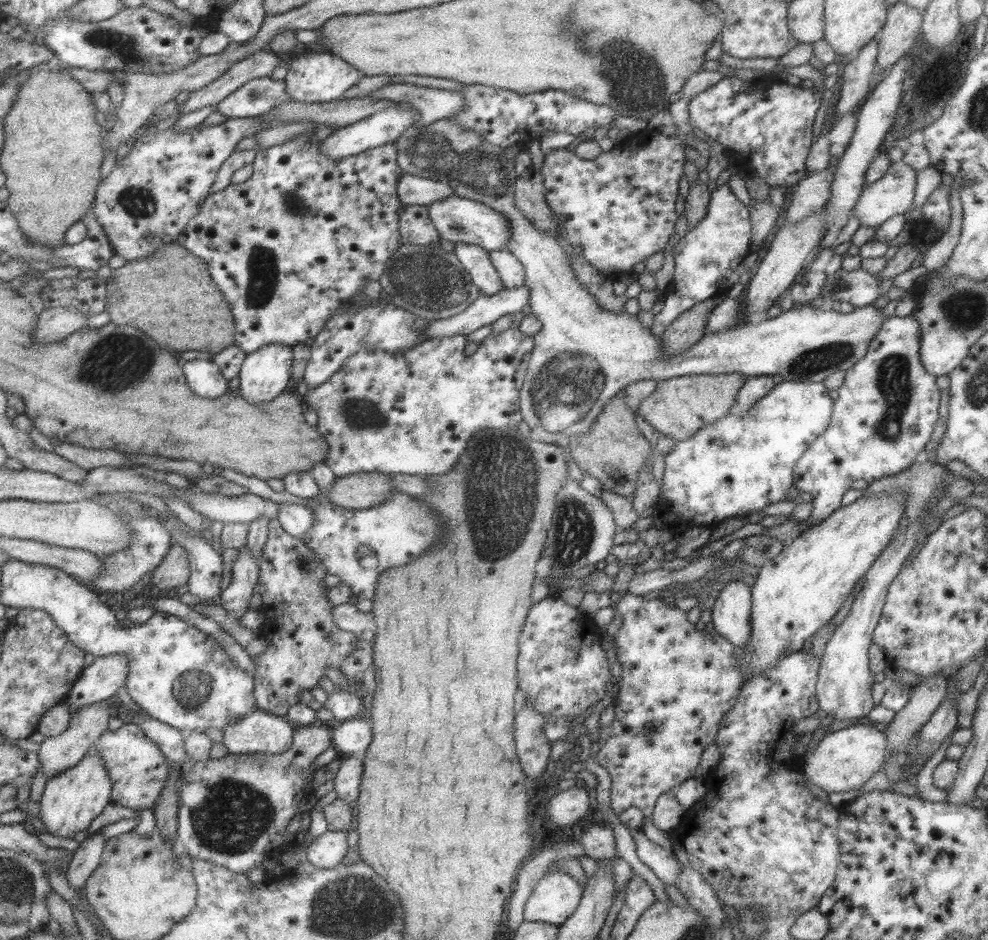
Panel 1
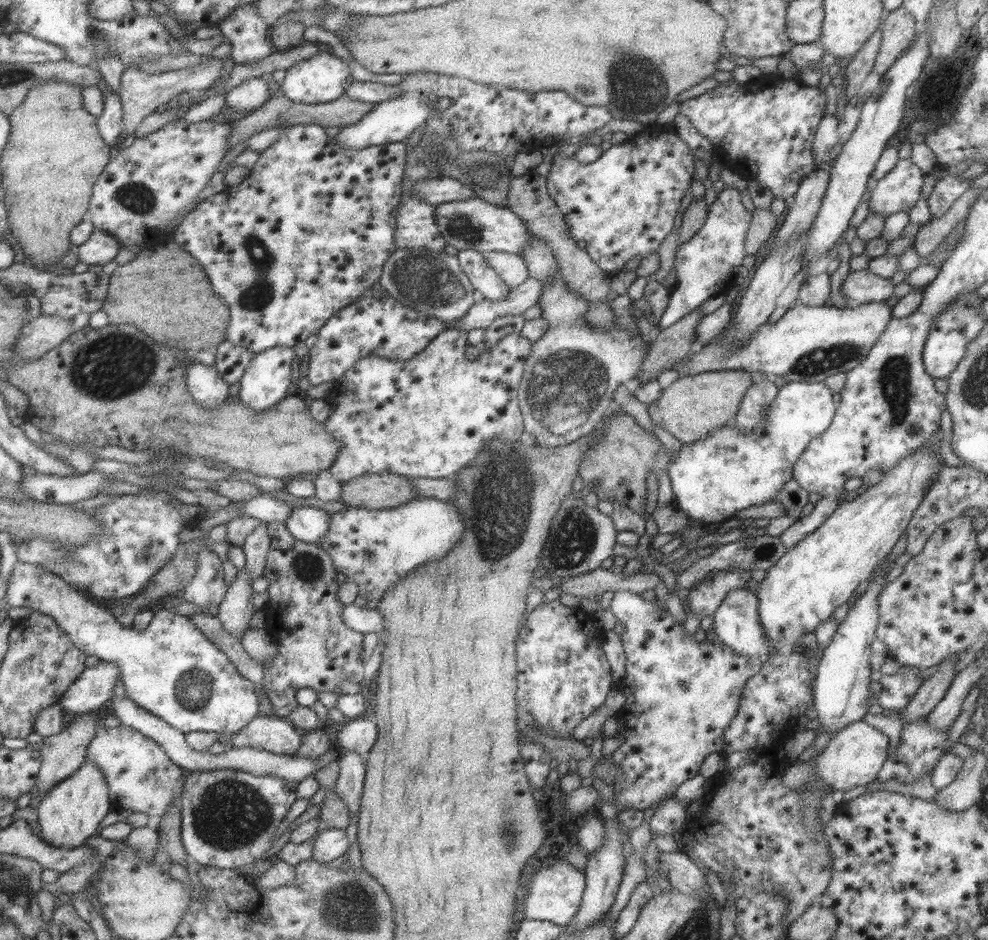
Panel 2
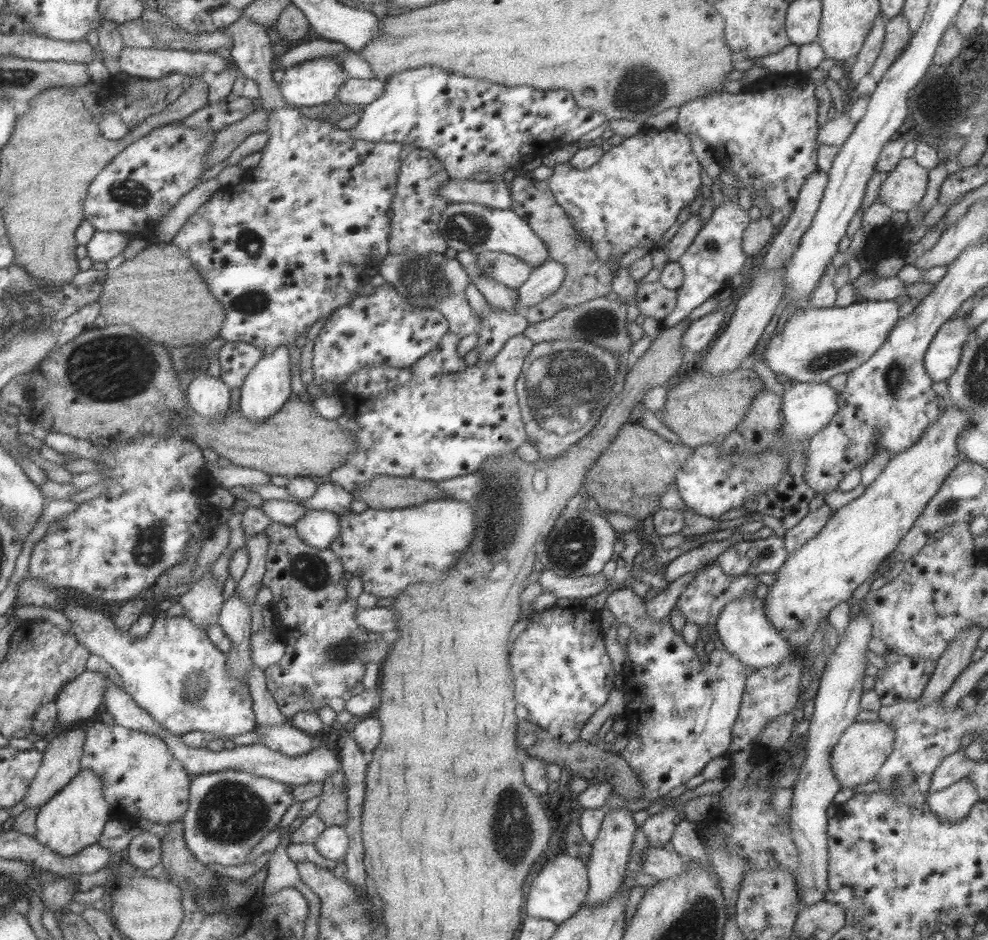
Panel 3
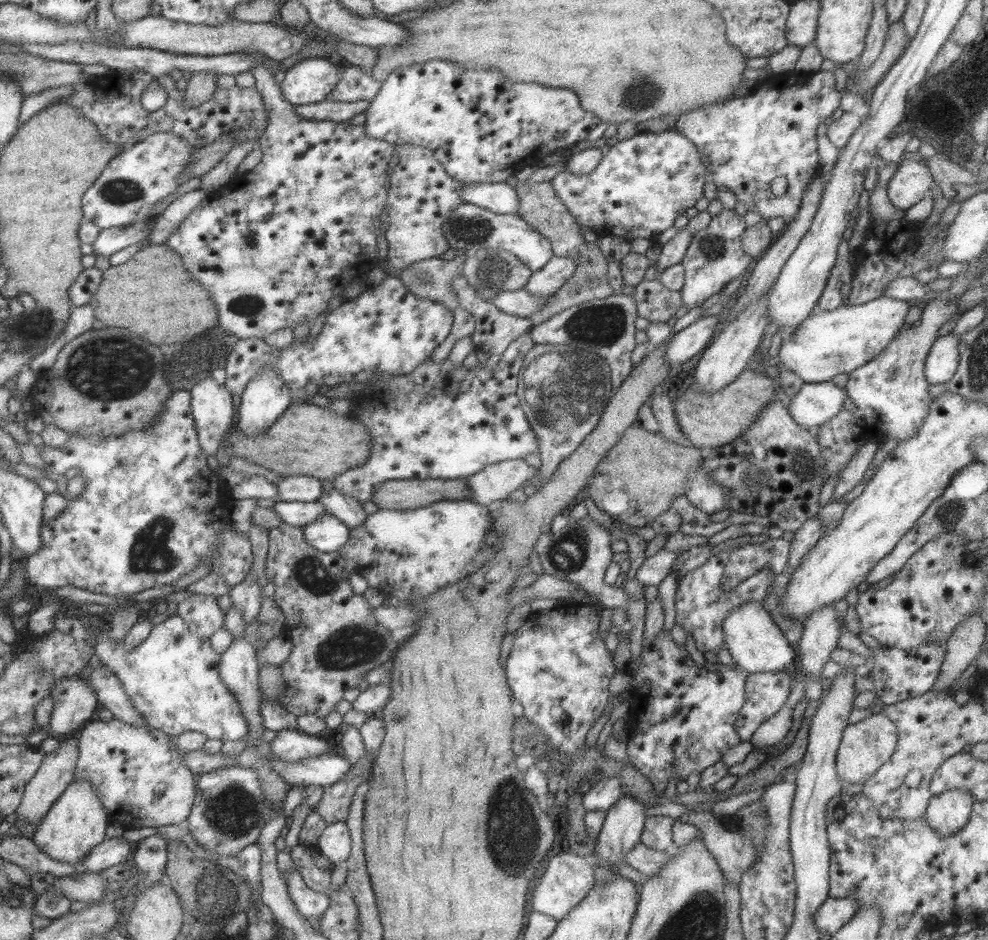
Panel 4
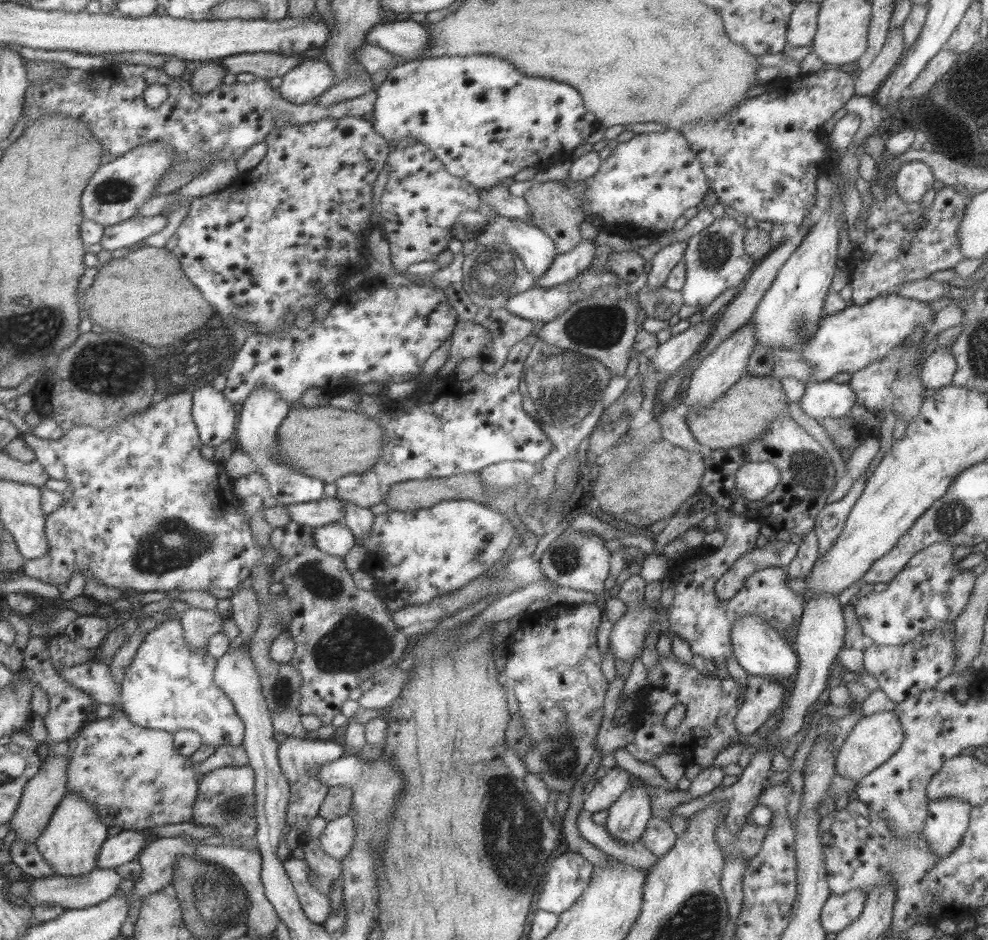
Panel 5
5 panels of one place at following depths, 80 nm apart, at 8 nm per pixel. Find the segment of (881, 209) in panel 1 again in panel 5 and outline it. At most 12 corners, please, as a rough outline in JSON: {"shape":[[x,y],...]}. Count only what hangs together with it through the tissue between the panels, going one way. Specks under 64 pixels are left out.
{"shape":[[927,164],[900,165],[894,192],[903,202],[917,202],[933,184]]}

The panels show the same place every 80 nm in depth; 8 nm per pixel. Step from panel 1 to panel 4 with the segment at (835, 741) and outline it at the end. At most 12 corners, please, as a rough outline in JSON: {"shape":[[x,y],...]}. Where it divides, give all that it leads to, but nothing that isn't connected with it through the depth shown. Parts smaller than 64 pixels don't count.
{"shape":[[882,713],[848,724],[837,776],[865,782],[893,754],[896,726]]}

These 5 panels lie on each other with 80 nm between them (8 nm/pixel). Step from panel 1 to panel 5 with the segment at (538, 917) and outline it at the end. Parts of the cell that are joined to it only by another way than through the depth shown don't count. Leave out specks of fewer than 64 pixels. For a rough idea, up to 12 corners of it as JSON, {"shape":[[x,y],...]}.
{"shape":[[565,851],[547,865],[537,909],[557,916],[587,889],[593,864]]}

